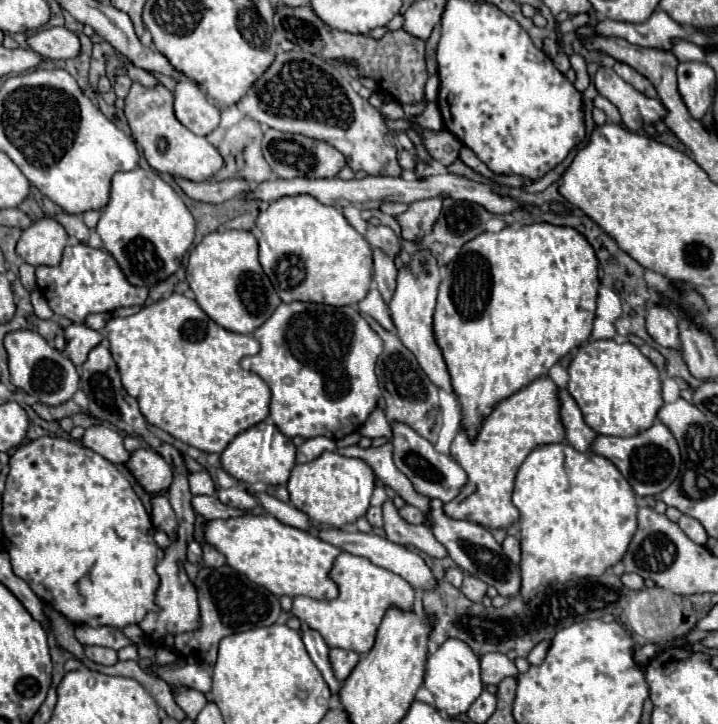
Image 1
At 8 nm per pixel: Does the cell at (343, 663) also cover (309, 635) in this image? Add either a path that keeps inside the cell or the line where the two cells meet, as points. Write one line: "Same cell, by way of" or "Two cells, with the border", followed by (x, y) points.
Two cells, with the border (331, 649), (329, 653), (330, 662), (333, 666), (336, 678), (342, 683)

